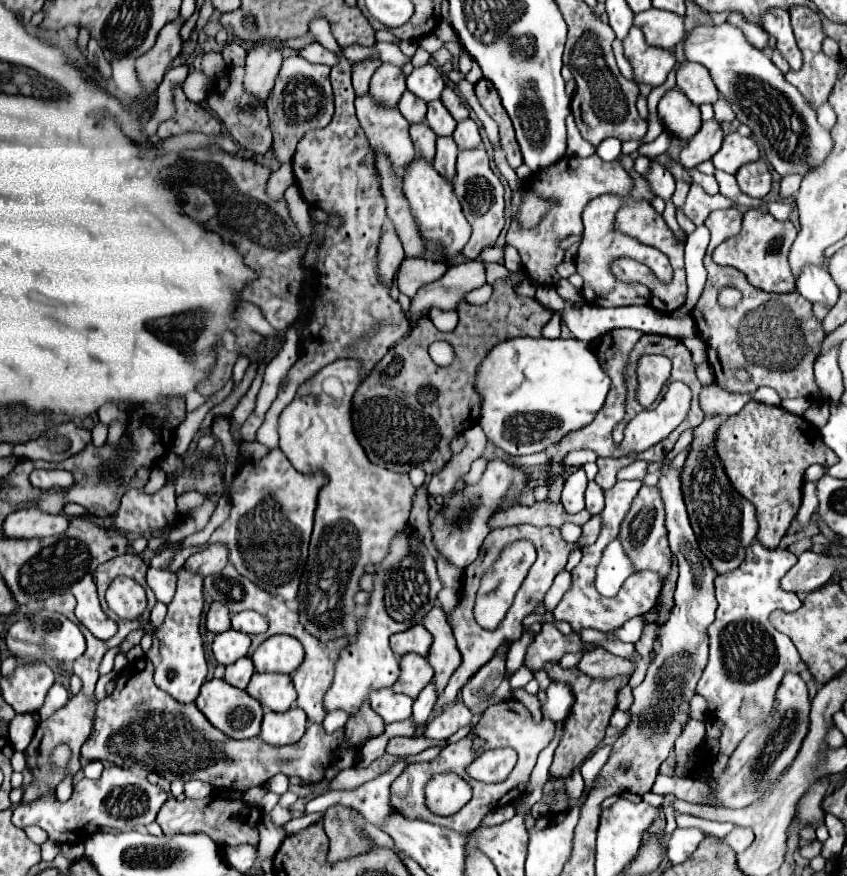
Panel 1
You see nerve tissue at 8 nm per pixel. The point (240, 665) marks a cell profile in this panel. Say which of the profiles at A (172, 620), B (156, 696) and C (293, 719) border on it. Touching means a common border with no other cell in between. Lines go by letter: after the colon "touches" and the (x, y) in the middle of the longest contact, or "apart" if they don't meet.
A: apart
B: apart
C: apart

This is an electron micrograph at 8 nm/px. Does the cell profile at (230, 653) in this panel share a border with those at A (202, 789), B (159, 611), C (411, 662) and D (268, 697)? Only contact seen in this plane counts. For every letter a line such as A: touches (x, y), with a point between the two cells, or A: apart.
A: apart
B: apart
C: apart
D: apart

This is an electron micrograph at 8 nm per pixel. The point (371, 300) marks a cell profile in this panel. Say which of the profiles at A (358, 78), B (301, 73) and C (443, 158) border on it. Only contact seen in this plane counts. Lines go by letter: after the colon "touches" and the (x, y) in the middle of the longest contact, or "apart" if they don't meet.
A: touches (351, 81)
B: touches (319, 127)
C: apart

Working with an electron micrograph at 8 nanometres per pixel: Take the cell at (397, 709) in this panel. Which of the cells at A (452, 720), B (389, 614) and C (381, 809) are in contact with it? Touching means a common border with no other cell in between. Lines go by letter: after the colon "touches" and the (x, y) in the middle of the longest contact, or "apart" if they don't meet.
A: apart
B: touches (378, 690)
C: apart

